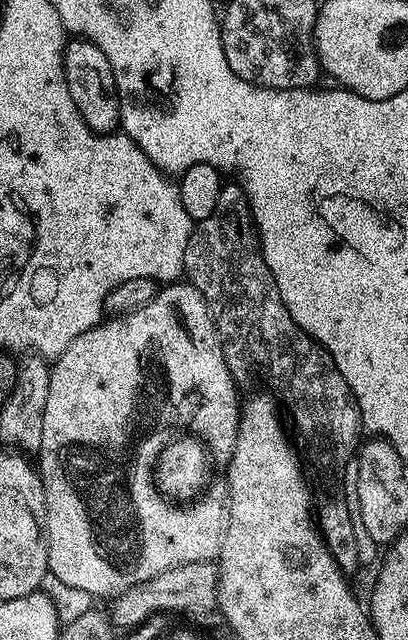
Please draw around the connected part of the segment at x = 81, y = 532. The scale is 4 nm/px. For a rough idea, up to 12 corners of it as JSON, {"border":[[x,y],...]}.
{"border":[[189,281],[50,368],[49,573],[94,600],[214,562],[171,432],[236,448],[240,390]]}

